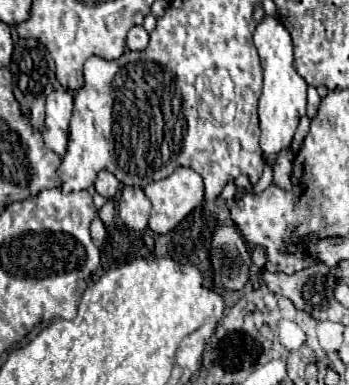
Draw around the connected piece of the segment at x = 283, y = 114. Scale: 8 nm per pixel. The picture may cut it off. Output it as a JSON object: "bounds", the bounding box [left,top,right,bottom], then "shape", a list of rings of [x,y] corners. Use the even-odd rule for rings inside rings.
{"bounds":[255,16,307,166],"shape":[[[267,16],[261,24],[257,24],[255,30],[255,46],[261,58],[265,82],[263,82],[263,94],[259,98],[259,126],[261,126],[261,152],[267,166],[275,166],[277,154],[281,150],[287,150],[291,146],[293,134],[297,130],[297,124],[301,116],[305,116],[305,104],[307,104],[307,82],[297,74],[293,66],[293,42],[285,26],[277,20]]]}

